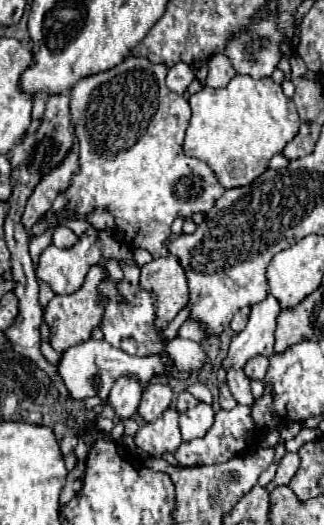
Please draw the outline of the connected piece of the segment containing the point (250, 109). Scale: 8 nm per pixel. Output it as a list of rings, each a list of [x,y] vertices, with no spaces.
[[[235,75],[227,87],[203,87],[189,97],[191,121],[183,139],[183,153],[203,159],[225,189],[251,185],[267,167],[269,159],[299,131],[299,115],[281,85],[267,79]]]

